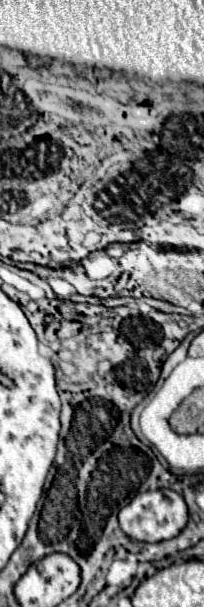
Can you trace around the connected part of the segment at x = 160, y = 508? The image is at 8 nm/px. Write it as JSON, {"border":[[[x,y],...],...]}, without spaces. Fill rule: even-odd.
{"border":[[[160,488],[160,490],[148,490],[142,494],[136,494],[132,498],[132,502],[128,502],[120,514],[120,528],[124,530],[126,536],[130,536],[132,540],[138,542],[160,542],[160,540],[168,540],[174,538],[188,522],[188,508],[186,502],[180,494],[176,494],[170,488]]]}

